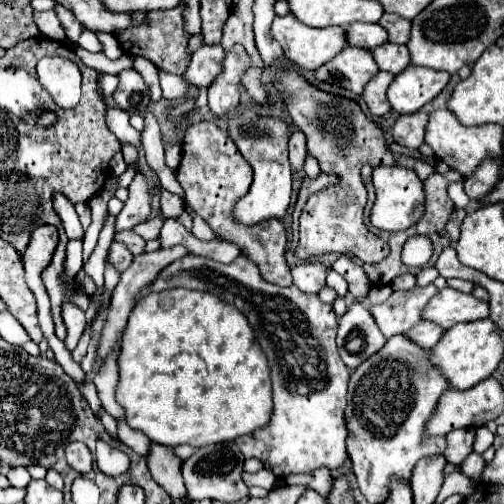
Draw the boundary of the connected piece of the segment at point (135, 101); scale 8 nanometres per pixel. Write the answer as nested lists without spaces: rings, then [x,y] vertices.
[[[127,69],[127,71],[121,71],[117,79],[119,79],[119,85],[113,93],[115,105],[127,113],[143,115],[149,107],[149,91],[143,77],[135,69]]]

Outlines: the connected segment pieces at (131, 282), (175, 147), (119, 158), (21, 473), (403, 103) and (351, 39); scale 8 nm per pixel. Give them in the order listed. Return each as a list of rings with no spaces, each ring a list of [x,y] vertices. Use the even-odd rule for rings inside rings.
[[[171,247],[171,249],[157,249],[153,253],[143,253],[143,255],[137,255],[131,263],[131,267],[127,271],[121,273],[121,279],[117,283],[117,287],[113,289],[113,295],[111,295],[111,303],[109,303],[109,313],[107,313],[107,319],[105,319],[105,325],[103,325],[103,331],[101,331],[101,339],[99,339],[99,349],[97,349],[97,365],[103,365],[103,361],[113,353],[113,347],[115,343],[121,339],[125,327],[127,327],[127,317],[131,313],[131,309],[135,307],[137,303],[137,297],[139,293],[151,285],[151,281],[155,281],[155,277],[161,273],[161,269],[165,269],[167,265],[171,265],[173,261],[177,261],[179,257],[185,257],[187,255],[187,249],[185,247]]]
[[[177,143],[167,144],[165,147],[165,162],[167,166],[176,170],[182,157],[182,148]]]
[[[121,150],[113,156],[111,161],[109,162],[109,168],[111,173],[116,176],[121,176],[125,172],[127,165],[124,161]]]
[[[13,467],[7,471],[7,478],[16,488],[25,488],[31,480],[31,476],[25,467]]]
[[[409,65],[405,71],[395,75],[391,87],[387,89],[387,99],[391,109],[397,113],[415,113],[425,103],[441,93],[449,83],[451,75],[445,71],[433,71],[429,67]]]
[[[353,23],[345,27],[345,37],[349,45],[371,51],[381,45],[375,41],[387,41],[387,31],[377,23]]]

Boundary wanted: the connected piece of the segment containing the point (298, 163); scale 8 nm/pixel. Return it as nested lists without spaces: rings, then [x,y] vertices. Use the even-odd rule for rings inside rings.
[[[295,131],[289,139],[289,161],[291,161],[291,169],[303,169],[307,157],[307,147],[305,147],[305,135],[303,131]]]

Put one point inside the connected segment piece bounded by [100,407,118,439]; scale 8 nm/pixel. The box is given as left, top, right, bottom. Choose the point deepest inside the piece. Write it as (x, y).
(110, 424)

